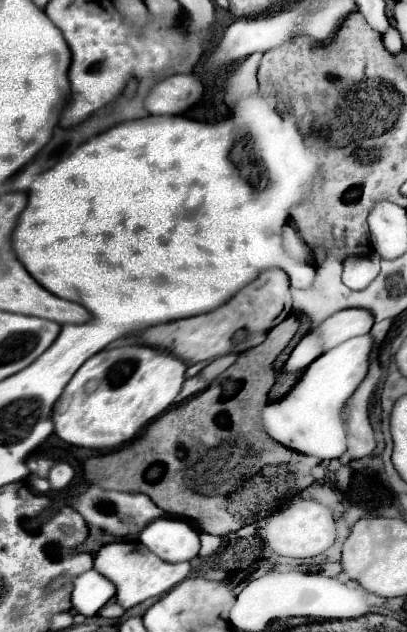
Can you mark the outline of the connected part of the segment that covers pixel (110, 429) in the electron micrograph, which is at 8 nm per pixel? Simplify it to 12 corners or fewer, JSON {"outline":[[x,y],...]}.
{"outline":[[101,350],[53,406],[55,436],[107,450],[175,402],[187,366]]}

